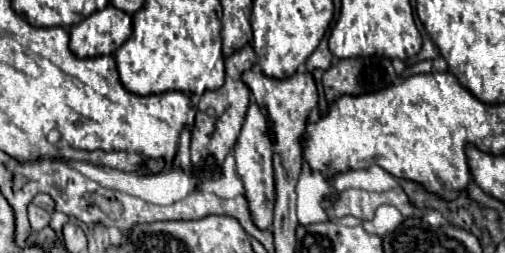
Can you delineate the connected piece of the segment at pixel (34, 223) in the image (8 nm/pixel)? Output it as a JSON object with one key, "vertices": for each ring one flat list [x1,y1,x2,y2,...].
{"vertices":[[30,204,30,206,28,206,28,218,30,218,32,230,38,232,38,230,42,230,42,228,48,226,48,222,50,222,50,212,46,212,46,210]]}

